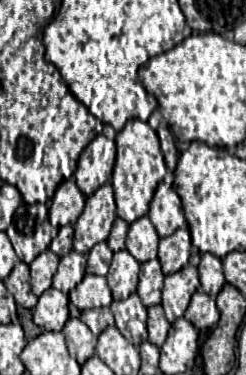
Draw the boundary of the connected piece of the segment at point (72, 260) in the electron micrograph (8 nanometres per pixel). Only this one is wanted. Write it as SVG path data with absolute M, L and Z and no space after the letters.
M71 250L69 254L65 254L59 262L59 268L53 276L53 288L61 290L61 292L69 292L73 290L81 278L85 276L85 264L87 264L87 256L79 254L75 250Z

